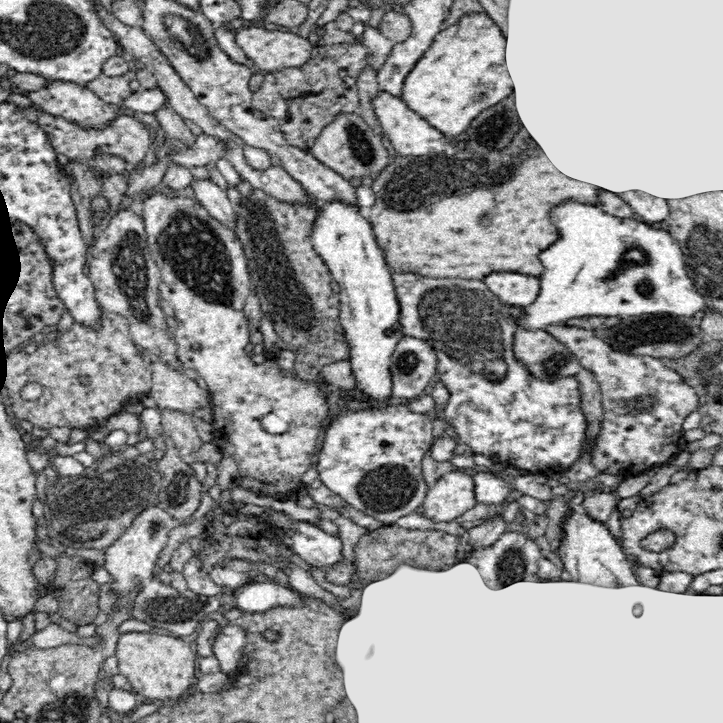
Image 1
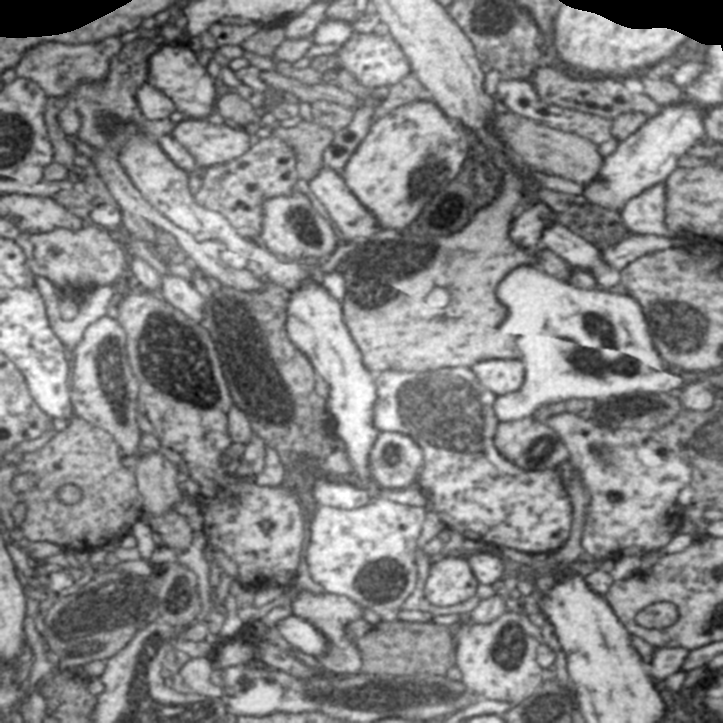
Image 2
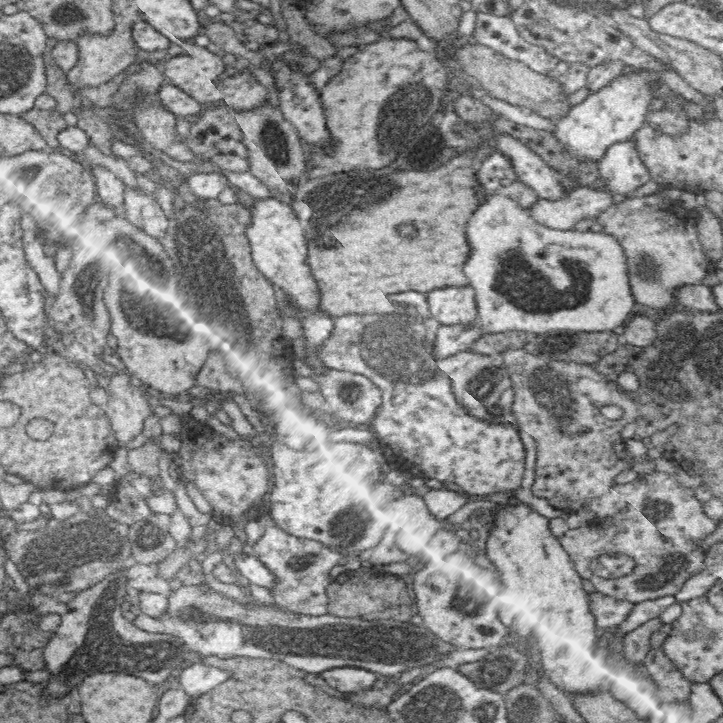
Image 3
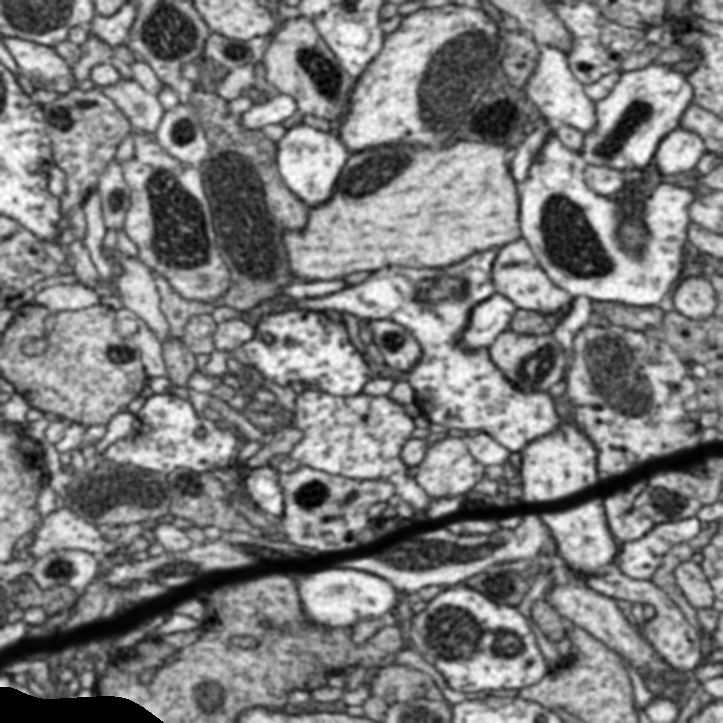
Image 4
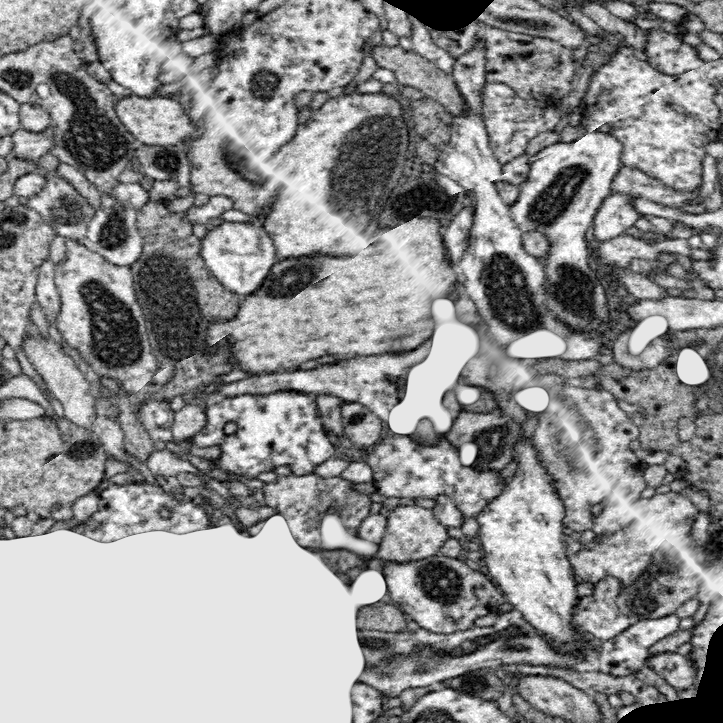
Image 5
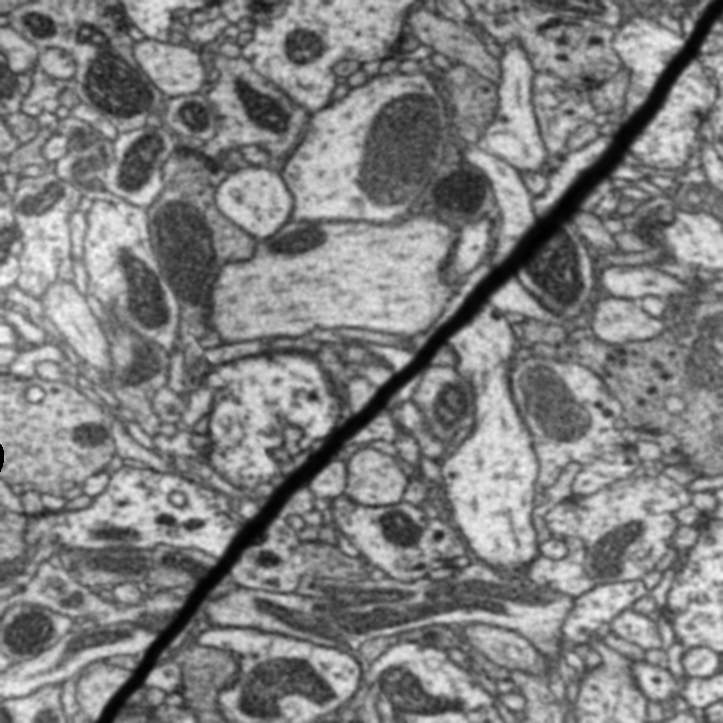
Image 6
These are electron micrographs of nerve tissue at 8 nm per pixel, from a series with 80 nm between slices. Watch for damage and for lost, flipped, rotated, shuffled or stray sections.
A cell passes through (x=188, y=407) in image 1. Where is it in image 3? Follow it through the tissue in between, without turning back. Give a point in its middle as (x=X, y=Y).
(x=127, y=408)

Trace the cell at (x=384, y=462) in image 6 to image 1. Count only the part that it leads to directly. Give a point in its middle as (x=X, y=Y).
(x=454, y=493)

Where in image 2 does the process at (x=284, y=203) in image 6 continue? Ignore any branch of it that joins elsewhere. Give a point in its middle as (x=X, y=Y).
(x=315, y=324)

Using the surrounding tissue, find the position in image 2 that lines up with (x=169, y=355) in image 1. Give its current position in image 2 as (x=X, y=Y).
(x=157, y=463)

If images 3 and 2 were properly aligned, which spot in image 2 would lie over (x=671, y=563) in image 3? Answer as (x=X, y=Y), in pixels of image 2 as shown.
(x=716, y=610)

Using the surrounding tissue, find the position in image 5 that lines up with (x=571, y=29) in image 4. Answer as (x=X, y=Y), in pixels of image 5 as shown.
(x=487, y=106)

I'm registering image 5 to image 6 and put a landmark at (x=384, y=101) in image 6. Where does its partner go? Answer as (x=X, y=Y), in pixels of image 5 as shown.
(x=341, y=128)

